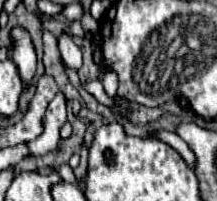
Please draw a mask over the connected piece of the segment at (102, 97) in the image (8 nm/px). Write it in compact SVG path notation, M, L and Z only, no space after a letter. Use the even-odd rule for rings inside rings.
M92 80L92 82L88 82L86 86L84 86L98 102L102 102L104 106L110 106L110 108L114 108L114 102L112 102L112 98L104 92L104 88L102 88L102 82L100 80Z

